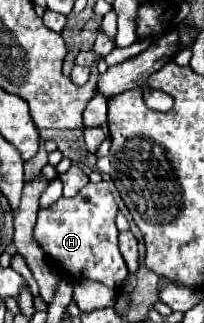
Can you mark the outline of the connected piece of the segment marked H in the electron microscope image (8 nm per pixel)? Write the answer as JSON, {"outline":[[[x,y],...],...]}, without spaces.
{"outline":[[[88,183],[78,191],[78,195],[70,199],[60,197],[50,209],[38,211],[34,237],[44,249],[48,261],[64,279],[78,283],[88,277],[110,289],[120,289],[122,281],[128,277],[128,267],[118,251],[118,229],[114,223],[116,213],[118,207],[108,183]]]}

